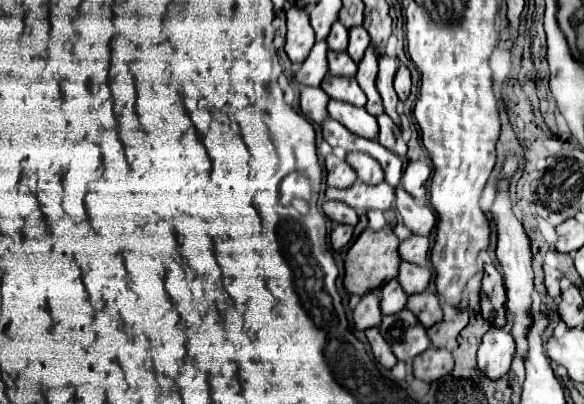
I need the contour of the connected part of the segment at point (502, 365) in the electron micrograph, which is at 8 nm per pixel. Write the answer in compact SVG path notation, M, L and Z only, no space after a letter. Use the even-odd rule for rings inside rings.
M491 327L483 335L483 343L477 351L477 365L489 379L499 379L509 373L515 353L515 339L505 327Z

